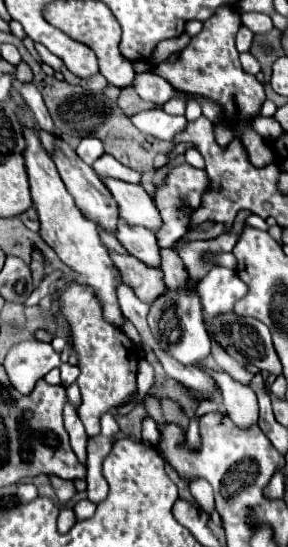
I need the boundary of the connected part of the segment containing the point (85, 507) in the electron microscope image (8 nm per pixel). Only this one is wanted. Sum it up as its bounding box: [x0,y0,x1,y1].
[73,499,95,521]

